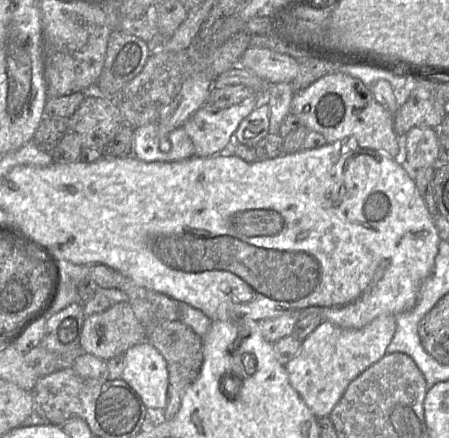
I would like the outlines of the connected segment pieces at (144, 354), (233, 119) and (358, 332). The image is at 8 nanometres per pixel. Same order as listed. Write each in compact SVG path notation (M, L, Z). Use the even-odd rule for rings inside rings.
M148 341L130 347L124 355L125 367L121 379L137 392L148 410L163 411L168 402L169 385L168 367L164 357Z
M256 94L240 104L219 111L200 108L183 125L191 138L195 155L210 157L224 149L240 123L256 108Z
M393 314L380 315L358 329L341 328L329 321L323 321L302 341L298 354L285 365L291 386L316 417L329 417L349 383L386 355L386 349L395 334L395 330L396 316Z

